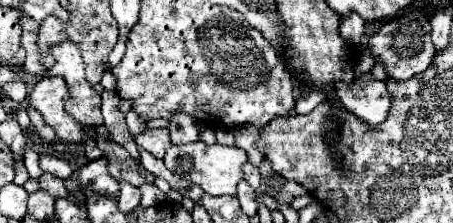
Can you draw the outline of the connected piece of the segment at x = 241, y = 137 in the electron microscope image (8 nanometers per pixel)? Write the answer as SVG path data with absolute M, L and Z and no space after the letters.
M241 126L241 128L235 128L235 146L243 148L249 156L249 160L253 164L259 166L259 162L265 158L263 152L257 150L257 140L261 138L261 128L257 126Z

